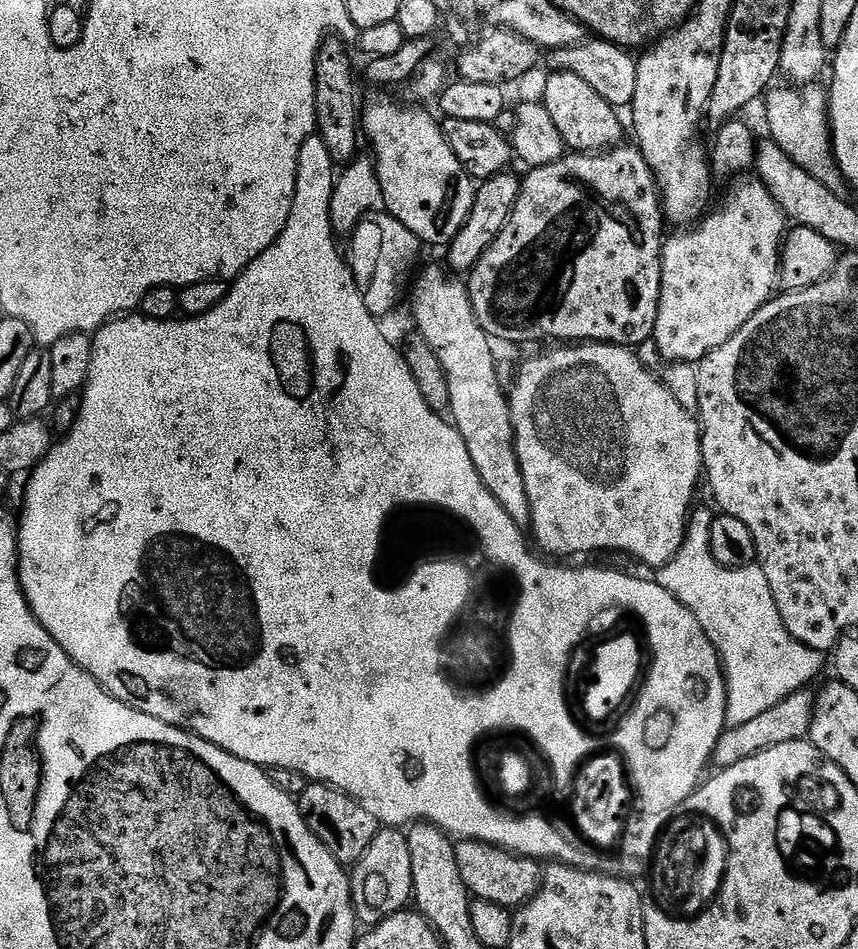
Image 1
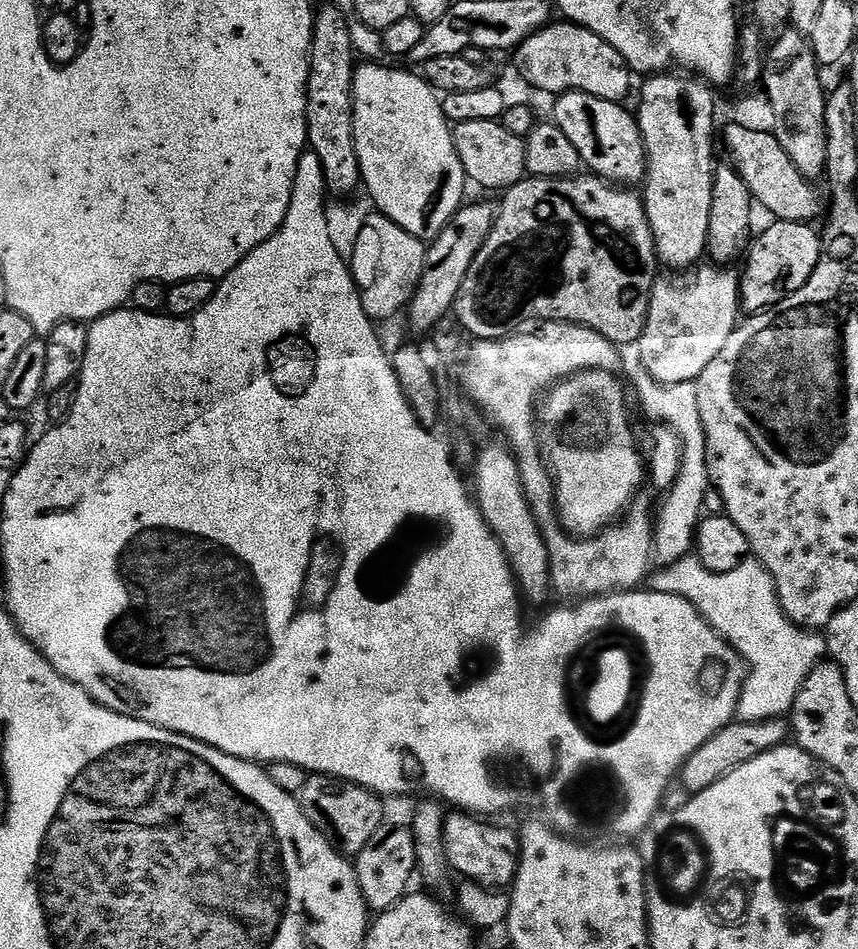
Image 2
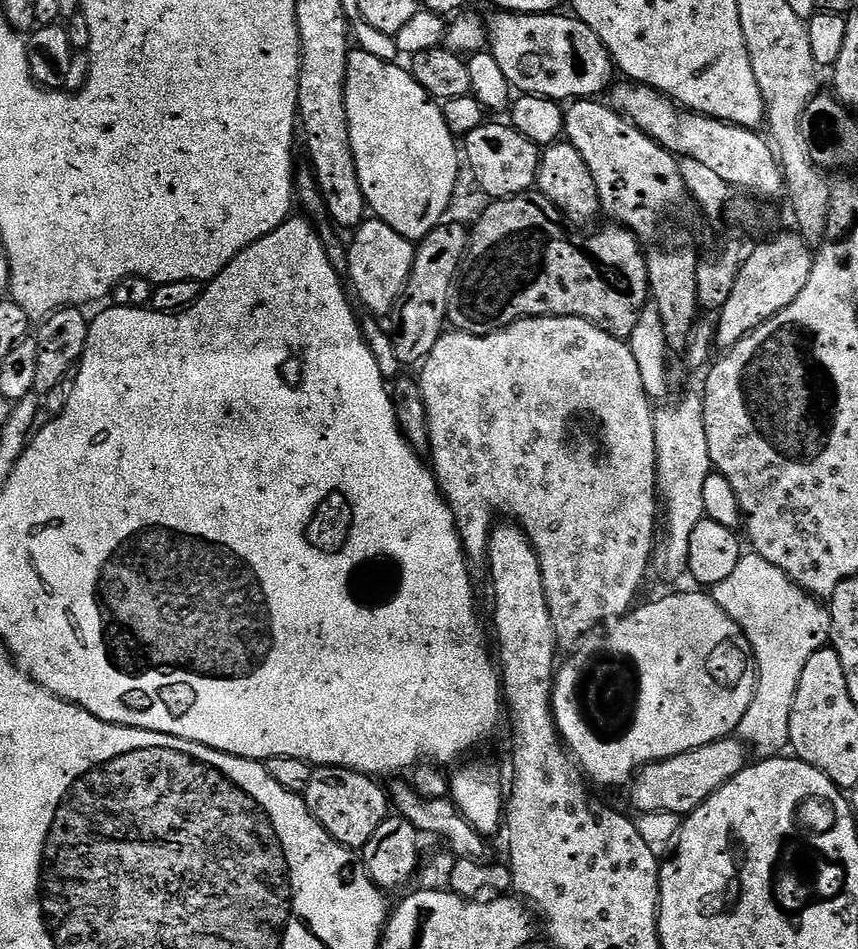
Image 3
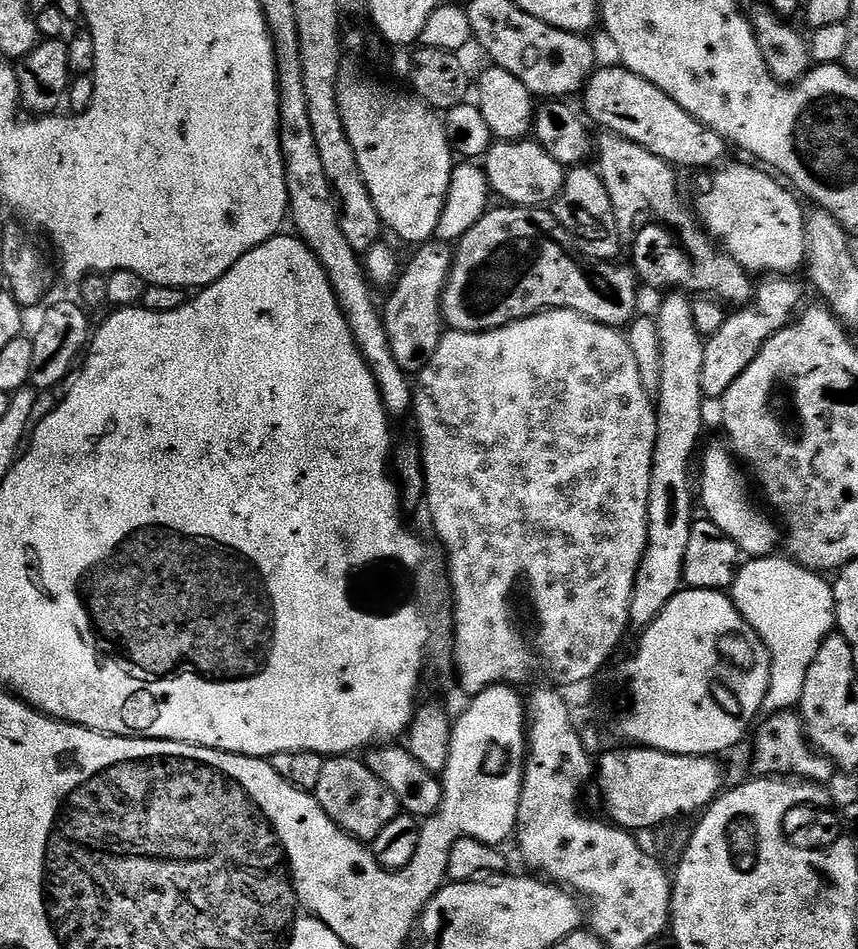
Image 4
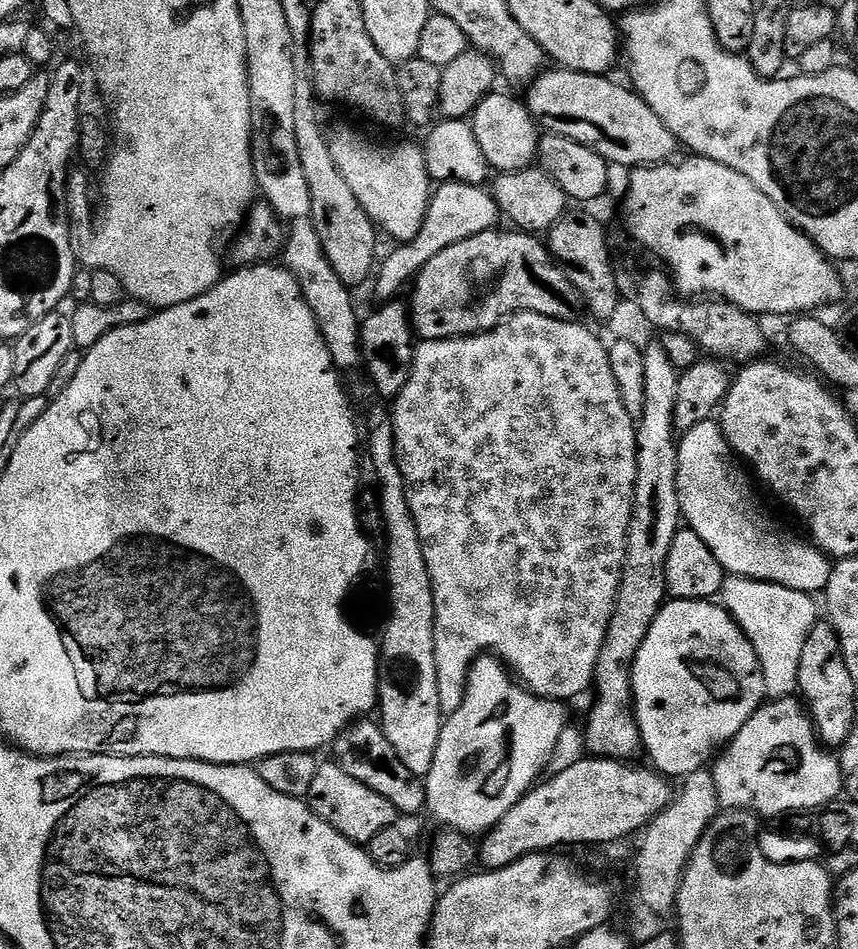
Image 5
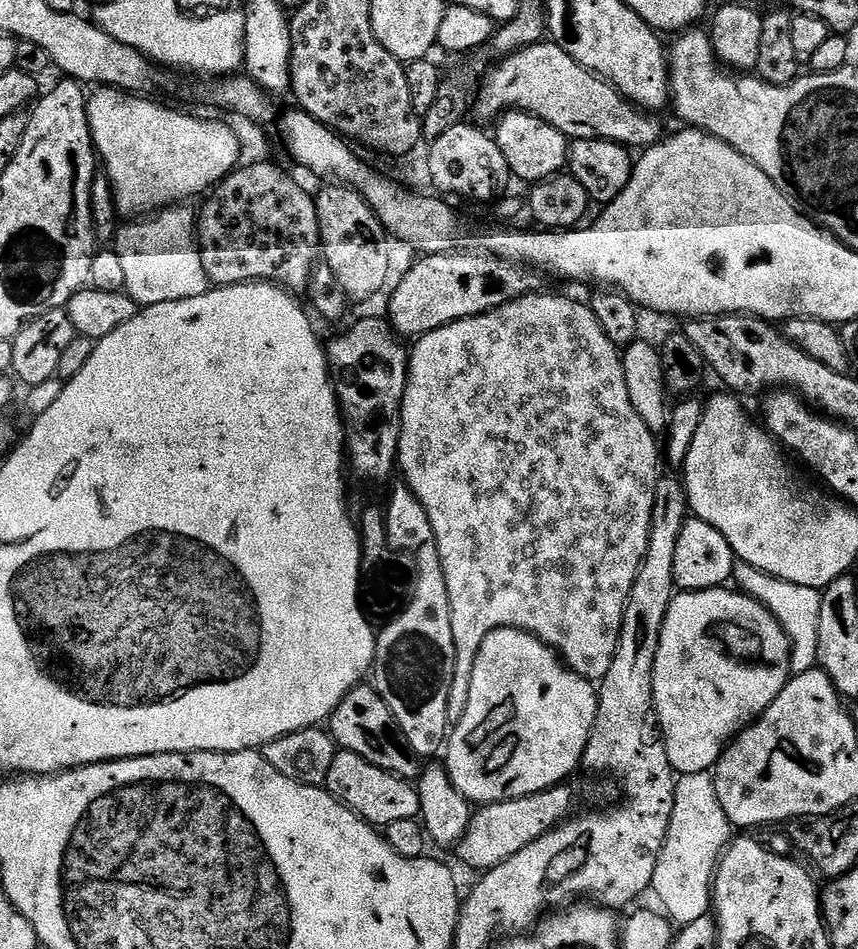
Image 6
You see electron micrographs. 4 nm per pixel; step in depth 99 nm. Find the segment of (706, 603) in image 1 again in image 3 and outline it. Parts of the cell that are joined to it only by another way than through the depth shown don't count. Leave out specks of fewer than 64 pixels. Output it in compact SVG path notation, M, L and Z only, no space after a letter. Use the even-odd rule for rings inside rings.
M745 555L738 562L738 570L726 578L726 582L715 585L711 589L712 599L738 622L738 626L746 634L750 646L756 654L756 666L760 680L756 684L754 702L750 702L750 710L746 710L746 718L742 718L738 736L749 749L764 752L760 754L780 754L789 747L788 731L790 730L790 714L794 706L794 698L798 690L798 682L802 678L802 670L806 670L806 662L814 658L819 648L829 643L832 635L832 614L824 608L817 597L799 588L790 577L778 566L770 566L770 562L761 560L755 555Z

